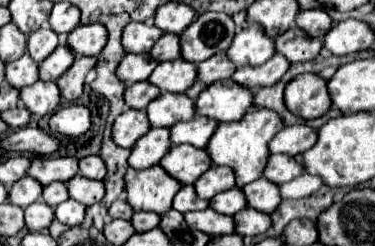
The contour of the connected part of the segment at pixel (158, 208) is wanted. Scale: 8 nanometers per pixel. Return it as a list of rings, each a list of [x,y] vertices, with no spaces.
[[[160,164],[146,170],[128,168],[124,180],[128,202],[136,212],[152,210],[158,214],[166,214],[172,208],[172,198],[182,186]]]

